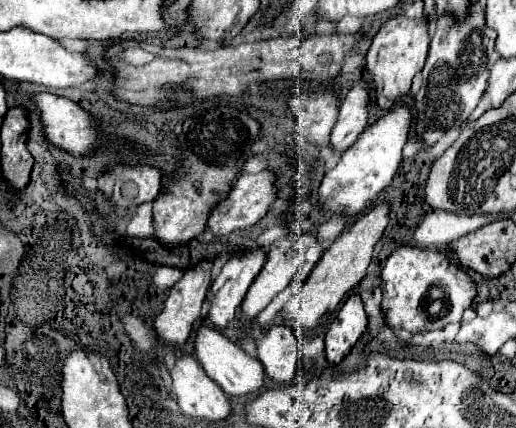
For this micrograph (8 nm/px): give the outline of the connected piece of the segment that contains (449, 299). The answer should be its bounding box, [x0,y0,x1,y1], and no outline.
[381,244,475,334]

